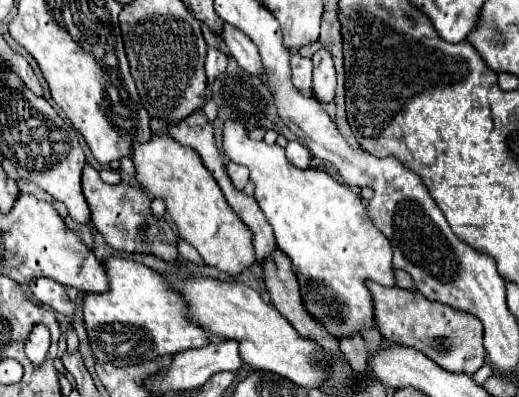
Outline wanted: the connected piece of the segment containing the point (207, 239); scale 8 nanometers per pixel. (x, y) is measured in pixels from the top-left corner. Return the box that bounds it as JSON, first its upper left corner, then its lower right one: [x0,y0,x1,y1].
[132,135,256,277]

